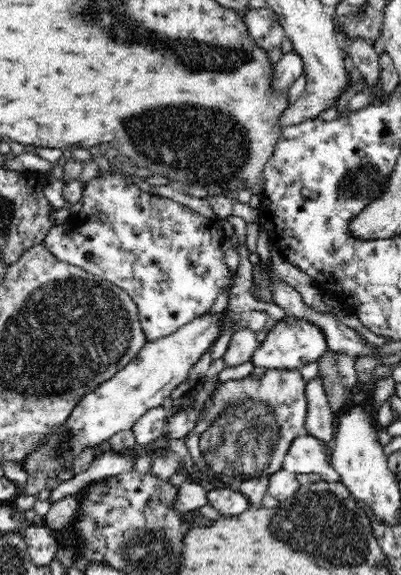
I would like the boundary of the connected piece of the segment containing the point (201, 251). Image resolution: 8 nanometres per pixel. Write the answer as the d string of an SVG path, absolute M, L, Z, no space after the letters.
M115 169L111 172L99 171L82 186L82 209L60 226L52 228L42 244L62 261L108 279L128 291L132 301L138 305L140 324L149 342L174 334L193 318L206 314L218 294L230 290L234 278L224 261L224 238L220 236L216 218L202 217L171 199L143 192L130 178Z

